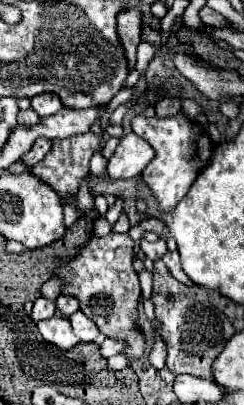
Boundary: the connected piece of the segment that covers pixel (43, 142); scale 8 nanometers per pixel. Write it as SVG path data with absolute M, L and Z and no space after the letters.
M39 137L35 143L33 143L33 147L31 147L31 151L27 151L23 157L21 157L21 161L25 163L25 165L29 165L29 167L33 167L35 163L39 163L49 151L51 151L51 141L49 139L43 139L43 137Z

